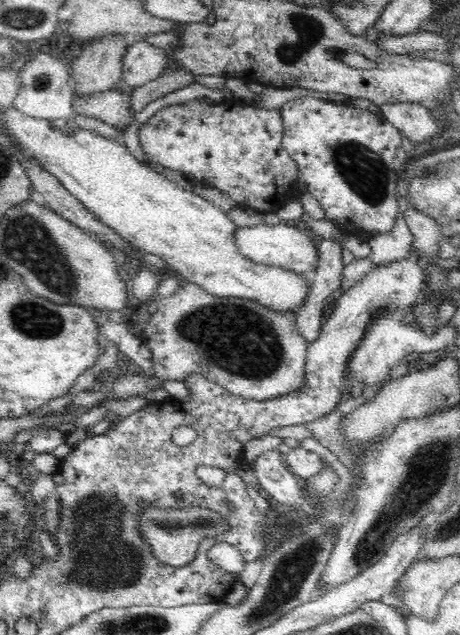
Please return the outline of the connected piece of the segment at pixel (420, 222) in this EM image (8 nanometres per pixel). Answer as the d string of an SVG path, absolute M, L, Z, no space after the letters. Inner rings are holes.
M408 206L401 213L411 233L413 234L412 247L418 257L435 257L439 259L439 239L441 239L441 226L433 217L423 214L419 209Z

